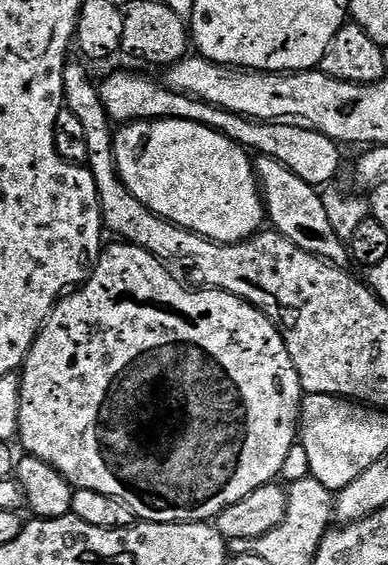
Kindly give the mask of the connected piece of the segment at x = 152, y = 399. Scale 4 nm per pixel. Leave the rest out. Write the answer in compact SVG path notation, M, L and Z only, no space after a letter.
M116 241L113 247L105 246L95 260L91 274L75 290L65 294L48 314L48 320L32 342L18 379L18 440L25 447L23 450L58 469L73 488L90 489L114 497L126 504L137 520L146 523L212 521L230 505L254 493L254 489L273 482L280 474L282 461L286 461L286 453L290 453L292 444L297 442L298 424L302 418L300 378L275 322L261 308L251 307L230 293L215 289L191 291L176 278L156 256L141 247L127 241Z

